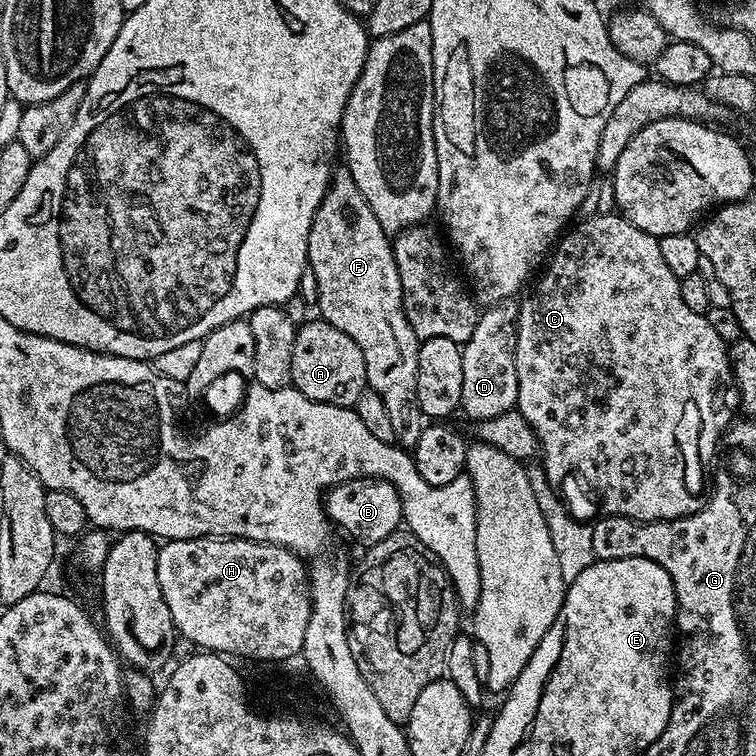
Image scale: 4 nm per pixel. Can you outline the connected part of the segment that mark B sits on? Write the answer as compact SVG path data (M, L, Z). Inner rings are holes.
M375 476L347 480L329 488L322 500L324 510L337 529L345 528L358 543L371 546L401 531L404 524L402 502L390 481Z

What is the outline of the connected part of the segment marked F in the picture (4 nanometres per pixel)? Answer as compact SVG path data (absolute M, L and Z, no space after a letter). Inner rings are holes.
M346 166L337 167L314 214L308 239L308 267L314 270L314 278L318 278L316 304L323 320L330 322L330 326L338 326L342 334L358 342L358 350L362 350L362 362L366 362L367 387L378 394L378 398L382 398L382 406L386 406L386 415L394 425L399 447L411 450L416 447L418 438L422 438L422 430L426 427L426 417L420 409L416 393L421 340L414 334L404 313L402 278L398 274L392 245L389 233L378 222L374 210L370 210L370 202L366 202L366 194L358 190L358 182L354 182L350 170Z

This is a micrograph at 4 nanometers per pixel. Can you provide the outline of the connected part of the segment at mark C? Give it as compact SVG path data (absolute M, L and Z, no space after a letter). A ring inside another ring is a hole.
M615 215L592 216L582 221L577 228L569 227L556 241L544 277L525 298L524 304L522 300L519 305L516 318L516 408L522 418L530 422L538 438L542 460L544 456L542 467L552 482L560 482L564 476L577 472L592 488L594 486L600 490L598 504L607 515L625 516L641 522L676 520L679 516L692 515L692 499L699 494L700 479L706 472L706 466L696 453L696 432L700 432L700 420L708 420L708 400L718 400L716 379L720 371L726 368L726 341L718 338L718 333L714 331L714 326L710 326L705 313L690 310L690 306L682 302L680 279L670 274L658 250L657 237L638 230L638 226L624 219L623 215Z

